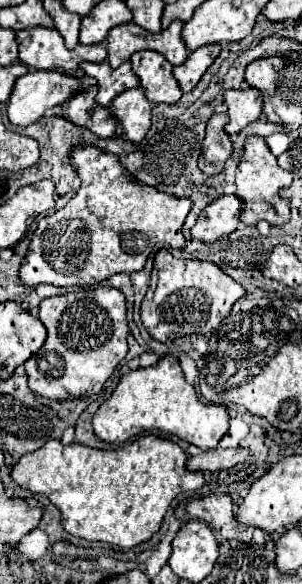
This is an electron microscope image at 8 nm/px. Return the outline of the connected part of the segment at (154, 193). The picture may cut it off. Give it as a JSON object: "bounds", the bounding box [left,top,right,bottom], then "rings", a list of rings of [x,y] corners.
{"bounds":[19,145,193,287],"rings":[[[95,145],[75,147],[71,159],[81,187],[61,211],[39,221],[19,267],[21,285],[35,287],[49,283],[61,287],[91,287],[117,273],[141,271],[157,243],[167,243],[175,249],[185,247],[181,229],[193,207],[189,199],[171,197],[155,187],[141,185],[123,169],[113,153],[99,151]]]}

